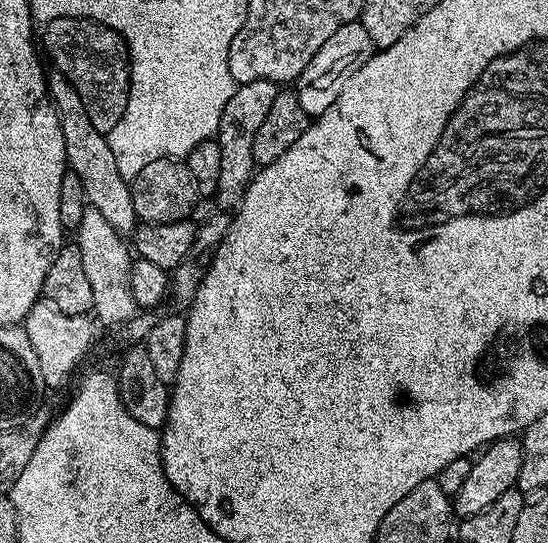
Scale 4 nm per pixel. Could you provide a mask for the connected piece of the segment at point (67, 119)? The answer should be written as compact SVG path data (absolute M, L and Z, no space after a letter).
M59 72L48 74L49 97L59 115L59 123L63 127L63 143L65 144L65 164L75 175L79 175L79 183L83 183L86 202L115 227L123 235L136 230L139 222L135 215L135 207L129 190L130 182L119 175L119 167L115 164L115 154L111 152L109 138L100 133L91 123L87 115L87 107L83 107L83 99L79 99L79 91L71 87L71 83Z

